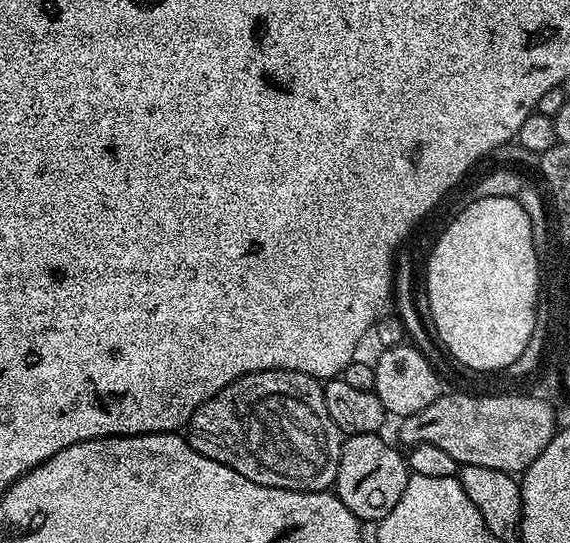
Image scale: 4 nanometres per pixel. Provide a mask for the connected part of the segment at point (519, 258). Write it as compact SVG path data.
M495 196L476 200L456 214L433 243L432 260L427 264L430 279L426 291L432 320L436 320L436 332L440 332L444 348L468 368L495 372L505 366L513 367L528 348L538 302L538 254L533 246L532 220L528 220L528 212L524 212L516 198Z

